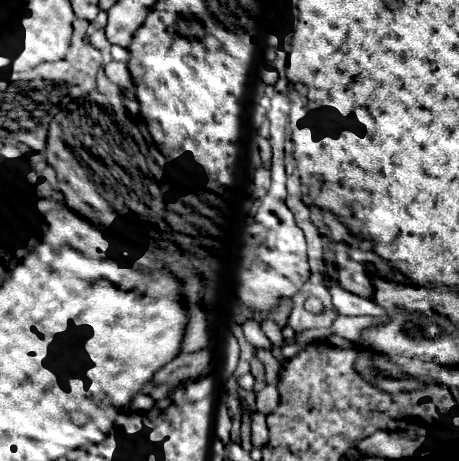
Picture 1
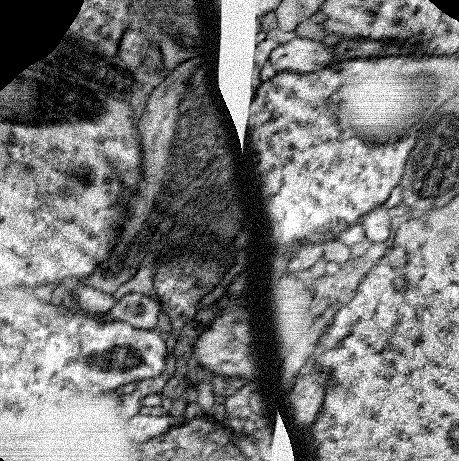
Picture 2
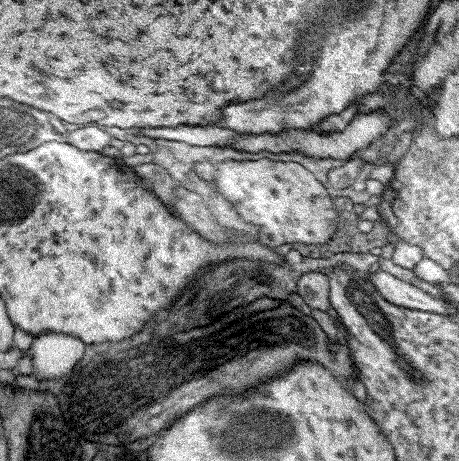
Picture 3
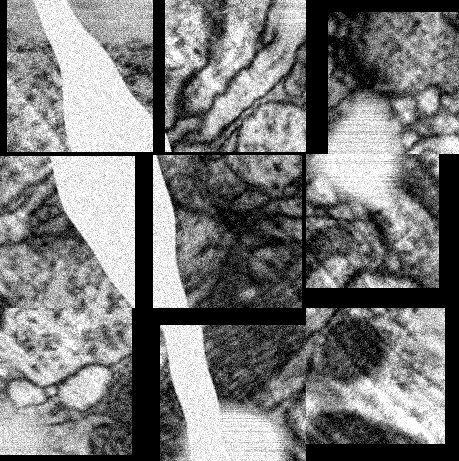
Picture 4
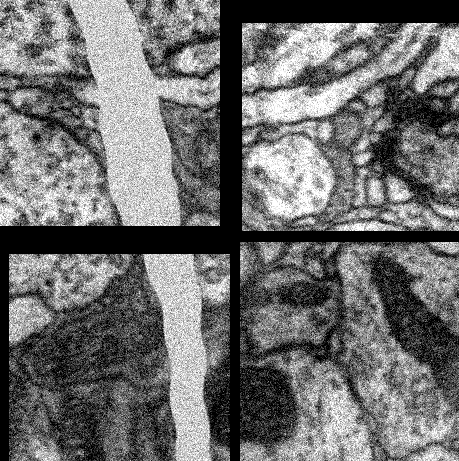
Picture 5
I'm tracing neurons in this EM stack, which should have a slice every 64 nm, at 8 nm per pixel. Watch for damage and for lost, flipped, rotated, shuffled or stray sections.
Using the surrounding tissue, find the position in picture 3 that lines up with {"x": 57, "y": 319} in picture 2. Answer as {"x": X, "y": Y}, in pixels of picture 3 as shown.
{"x": 370, "y": 369}

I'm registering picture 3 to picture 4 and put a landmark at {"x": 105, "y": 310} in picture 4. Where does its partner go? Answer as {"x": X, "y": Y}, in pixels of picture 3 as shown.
{"x": 124, "y": 281}

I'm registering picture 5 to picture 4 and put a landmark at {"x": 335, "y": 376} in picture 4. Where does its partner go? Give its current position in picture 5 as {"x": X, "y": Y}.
{"x": 216, "y": 428}

